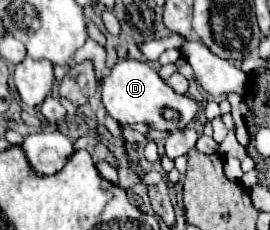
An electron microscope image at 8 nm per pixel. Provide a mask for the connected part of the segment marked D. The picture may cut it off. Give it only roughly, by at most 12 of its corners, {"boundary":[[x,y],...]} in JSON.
{"boundary":[[122,60],[102,82],[102,102],[120,124],[162,132],[186,128],[194,98],[156,70]]}

